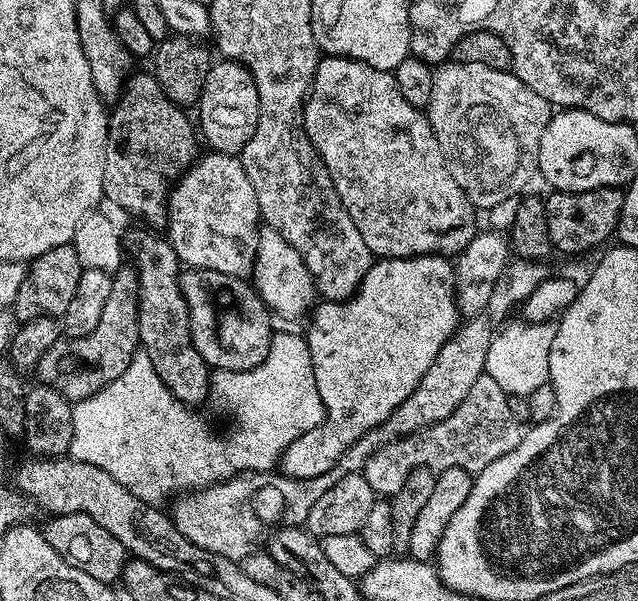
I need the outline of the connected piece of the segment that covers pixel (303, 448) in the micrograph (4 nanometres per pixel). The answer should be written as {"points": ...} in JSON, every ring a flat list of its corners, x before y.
{"points":[[420,254,414,258,374,261,352,298,343,302,325,300,314,305,308,319,307,341,313,371,320,376,317,387,325,399,325,420,311,428,311,432,299,436,299,440,292,442,282,452,280,473,288,478,311,480,315,476,323,476,323,472,331,472,339,456,347,453,365,433,387,421,399,404,403,404,415,392,424,373,439,355,439,350,456,333,459,327,457,318,457,272,454,263,444,254]]}

